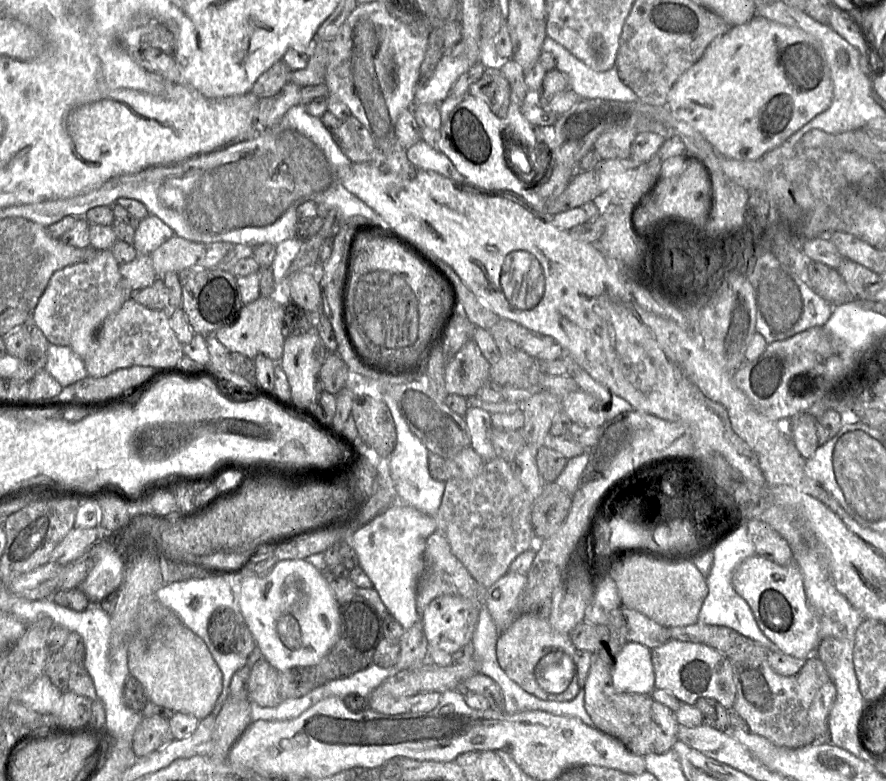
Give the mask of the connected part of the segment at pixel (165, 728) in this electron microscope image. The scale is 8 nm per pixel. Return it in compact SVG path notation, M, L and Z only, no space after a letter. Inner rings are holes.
M159 716L143 717L133 735L133 750L137 758L142 758L173 740L170 720Z

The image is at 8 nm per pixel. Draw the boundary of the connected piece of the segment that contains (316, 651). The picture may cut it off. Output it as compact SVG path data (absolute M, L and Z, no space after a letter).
M305 559L278 562L266 575L244 575L238 604L262 653L276 670L316 666L339 638L339 603L329 584Z

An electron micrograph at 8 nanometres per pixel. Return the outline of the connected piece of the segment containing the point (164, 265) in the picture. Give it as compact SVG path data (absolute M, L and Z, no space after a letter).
M172 236L150 256L157 278L188 268L218 269L221 260L234 247L231 243L195 243Z

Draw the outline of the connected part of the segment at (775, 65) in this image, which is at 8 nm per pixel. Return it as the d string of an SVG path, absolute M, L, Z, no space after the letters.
M755 16L745 24L731 26L728 32L712 41L703 56L675 82L667 97L667 107L676 118L688 123L699 131L722 156L733 160L745 161L758 159L780 146L816 115L825 111L830 106L832 99L833 82L820 42L799 28L785 26L764 17Z

